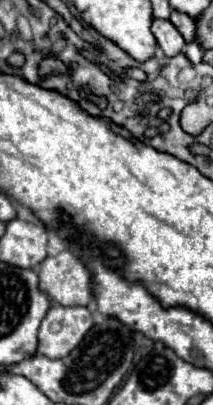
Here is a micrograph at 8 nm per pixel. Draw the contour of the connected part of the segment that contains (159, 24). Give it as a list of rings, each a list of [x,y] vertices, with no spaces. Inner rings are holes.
[[[153,20],[151,30],[159,42],[159,48],[165,52],[165,56],[177,56],[183,50],[185,40],[169,20]]]

